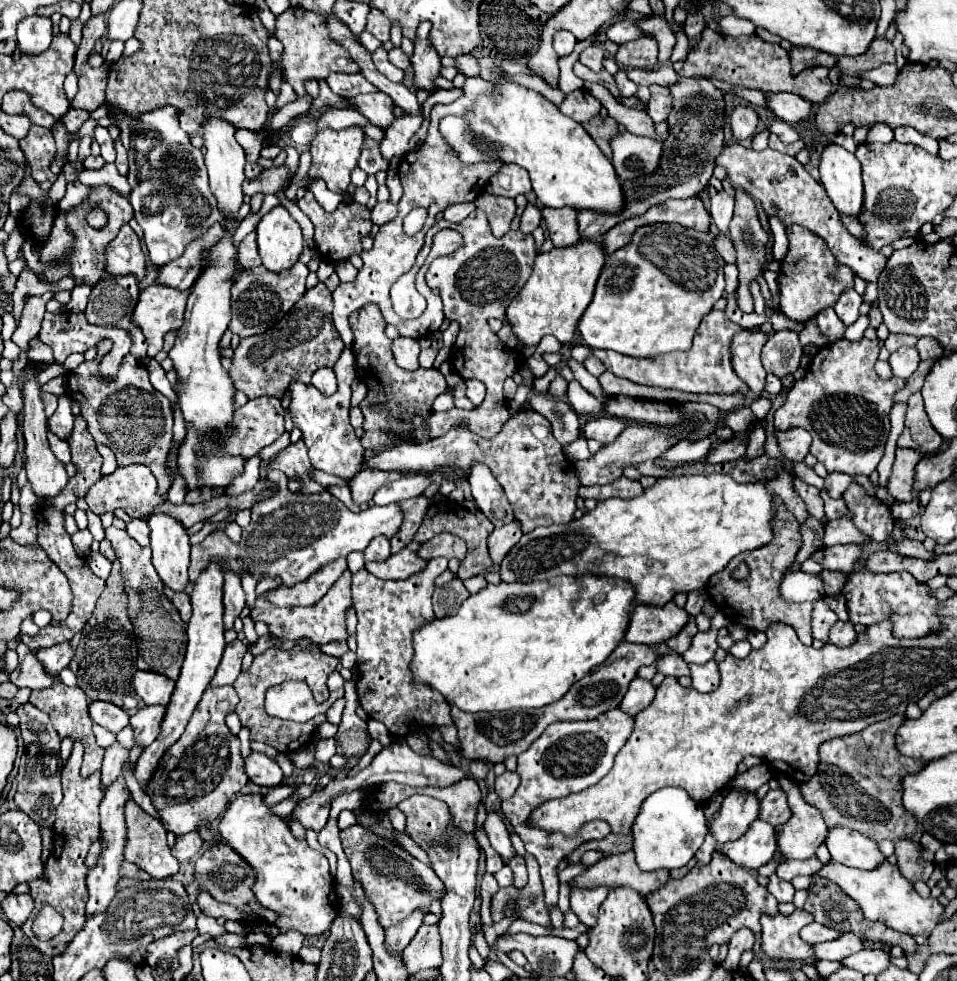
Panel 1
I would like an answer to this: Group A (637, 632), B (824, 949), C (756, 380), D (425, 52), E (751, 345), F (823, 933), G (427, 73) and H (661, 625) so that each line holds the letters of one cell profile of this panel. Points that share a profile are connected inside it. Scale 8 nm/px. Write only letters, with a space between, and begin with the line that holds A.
A H
B
C E
D G
F

